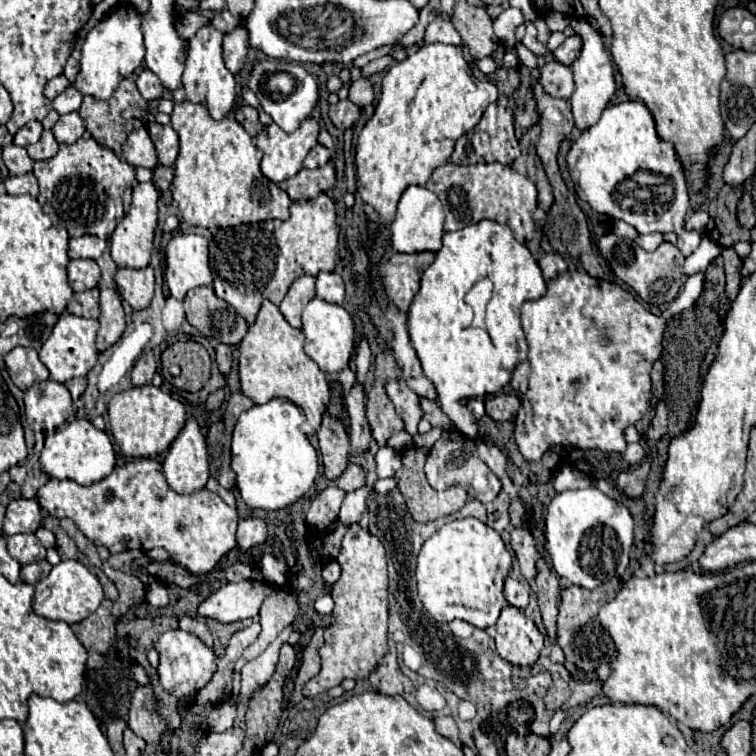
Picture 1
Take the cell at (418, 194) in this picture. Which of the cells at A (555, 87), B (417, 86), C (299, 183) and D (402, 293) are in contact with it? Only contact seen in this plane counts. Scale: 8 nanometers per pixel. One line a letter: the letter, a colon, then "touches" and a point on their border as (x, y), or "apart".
A: apart
B: touches (400, 198)
C: apart
D: touches (414, 252)

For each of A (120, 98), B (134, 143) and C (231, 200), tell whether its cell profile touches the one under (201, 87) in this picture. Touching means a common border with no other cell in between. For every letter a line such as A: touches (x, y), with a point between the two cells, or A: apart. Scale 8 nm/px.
A: apart
B: apart
C: touches (207, 108)

